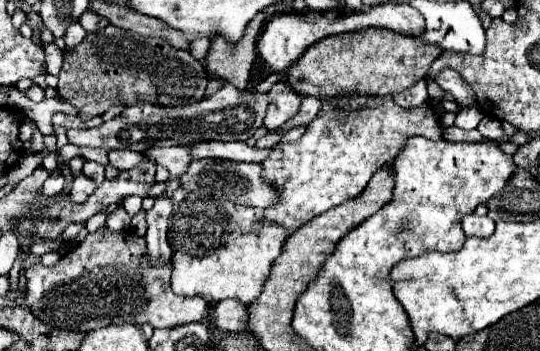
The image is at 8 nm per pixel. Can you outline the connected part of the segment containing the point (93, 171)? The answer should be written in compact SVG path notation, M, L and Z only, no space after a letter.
M86 161L84 163L84 169L82 169L82 173L86 175L86 177L90 177L90 179L94 179L94 183L100 187L102 183L104 183L104 167L100 165L100 163L94 163L94 161Z

